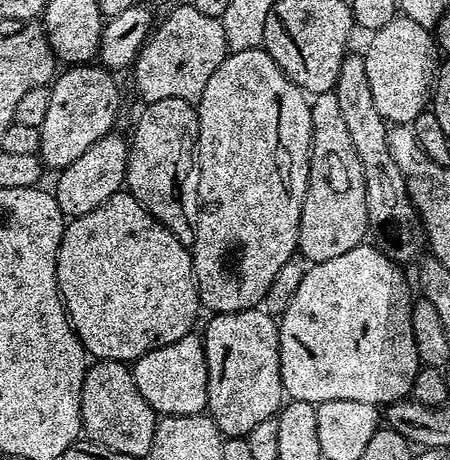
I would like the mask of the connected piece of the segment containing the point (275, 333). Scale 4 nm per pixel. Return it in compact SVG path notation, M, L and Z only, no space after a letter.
M263 307L247 308L241 312L217 312L202 331L206 366L208 367L207 415L218 426L220 435L247 437L254 426L276 416L286 400L280 373L280 326L277 317L266 314Z

